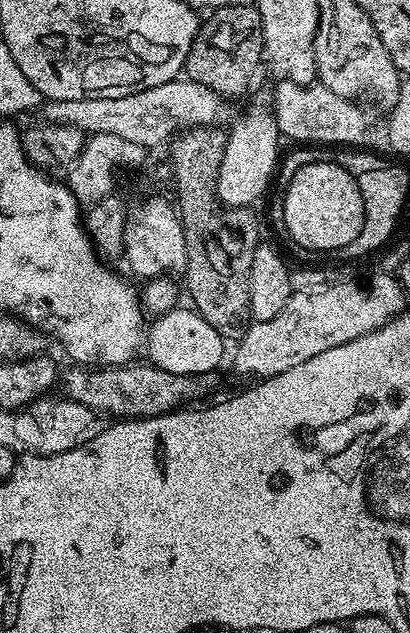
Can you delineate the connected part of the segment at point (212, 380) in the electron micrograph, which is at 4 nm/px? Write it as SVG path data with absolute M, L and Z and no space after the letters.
M128 364L110 368L71 368L62 371L62 393L77 404L85 404L94 414L111 420L128 418L156 418L173 410L195 404L198 398L211 394L219 386L219 374L178 374L165 372L150 364Z

